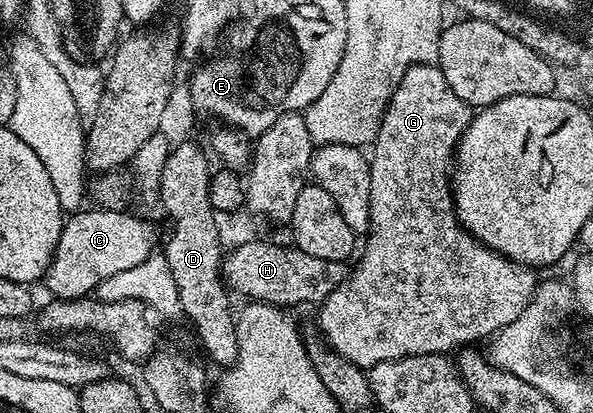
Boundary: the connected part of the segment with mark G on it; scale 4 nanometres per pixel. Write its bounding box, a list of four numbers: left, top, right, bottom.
[320,63,539,371]

